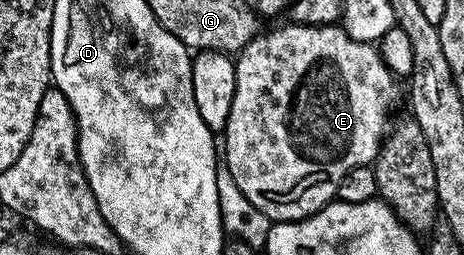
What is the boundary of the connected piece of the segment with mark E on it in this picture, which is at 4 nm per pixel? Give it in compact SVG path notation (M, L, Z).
M290 28L294 30L270 30L267 32L259 33L258 37L251 40L248 45L244 47L237 55L236 65L234 71L236 72L236 92L232 96L232 108L228 112L228 120L226 121L226 128L224 131L224 137L226 137L226 150L224 146L224 159L227 162L227 166L232 177L235 181L237 188L240 188L240 192L247 197L247 200L251 202L256 208L264 214L264 216L270 218L275 223L279 222L299 222L301 218L309 218L310 215L314 214L318 210L323 210L329 202L335 201L338 193L338 185L340 180L344 180L344 176L348 172L352 172L352 168L369 166L373 163L374 159L378 156L378 149L382 147L382 140L388 130L388 121L386 122L386 109L393 104L398 98L398 82L399 79L395 75L390 73L390 70L384 64L382 54L379 52L377 45L361 42L360 40L352 40L352 36L348 36L344 32L337 32L338 34L330 34L334 32L327 32L322 28Z

